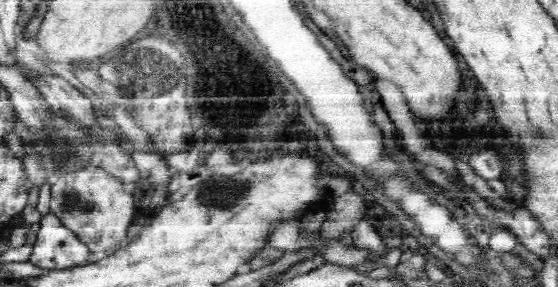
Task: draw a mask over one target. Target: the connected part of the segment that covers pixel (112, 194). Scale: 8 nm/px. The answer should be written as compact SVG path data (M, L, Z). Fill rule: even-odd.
M88 167L77 172L67 172L57 176L51 184L50 211L61 220L65 227L72 230L84 243L88 244L91 252L106 251L112 253L127 243L127 230L135 218L134 196L121 180L111 176L102 168Z

